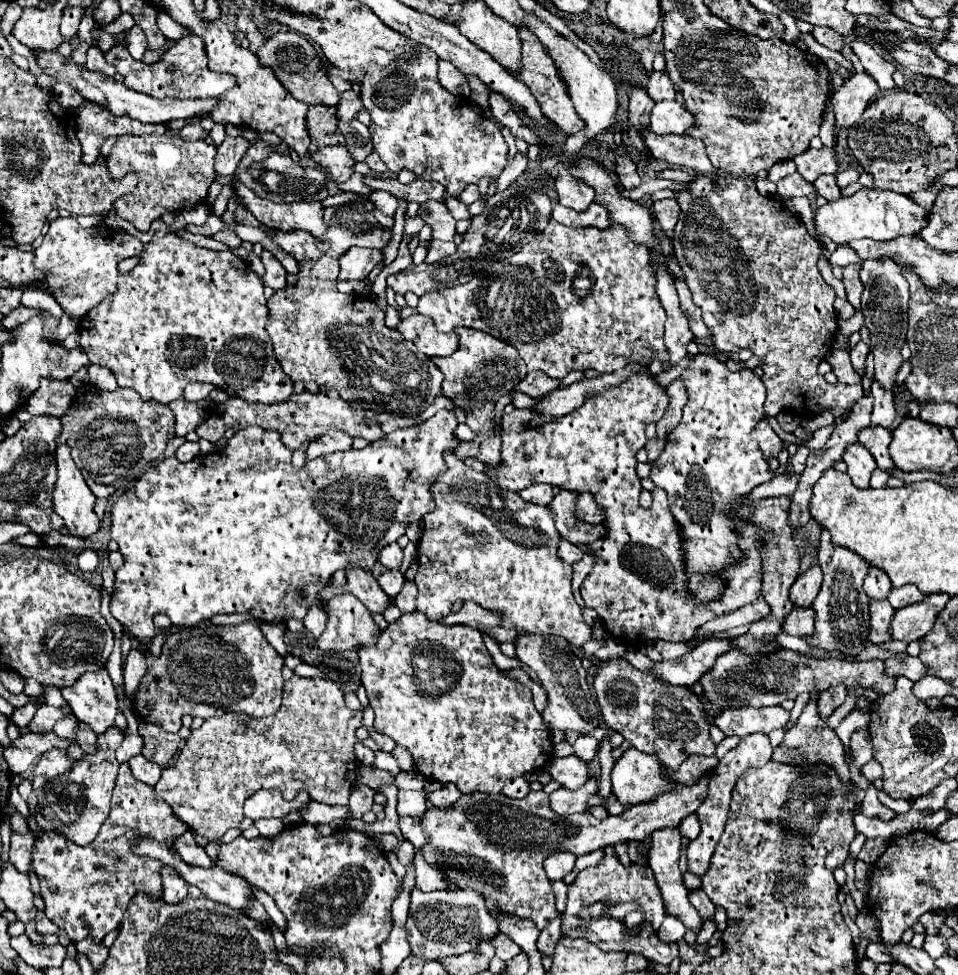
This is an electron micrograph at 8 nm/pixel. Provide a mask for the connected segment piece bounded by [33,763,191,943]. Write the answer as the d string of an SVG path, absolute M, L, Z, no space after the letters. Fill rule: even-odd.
M127 763L121 765L117 785L113 791L113 801L111 801L111 813L105 819L105 825L101 827L101 833L97 833L95 841L89 845L77 845L63 837L61 833L51 833L45 831L37 837L35 841L35 853L33 853L33 867L35 873L41 881L41 895L45 901L45 915L59 927L63 929L73 943L79 943L87 935L95 941L101 943L107 933L117 929L121 923L123 911L127 909L133 895L140 891L145 891L153 901L159 901L163 897L163 881L161 881L161 869L165 867L161 861L151 859L151 857L139 857L133 853L133 847L137 845L139 839L153 839L153 841L165 841L173 853L175 849L175 839L181 837L183 833L191 831L187 823L175 817L173 809L155 797L153 787L137 781L129 769Z

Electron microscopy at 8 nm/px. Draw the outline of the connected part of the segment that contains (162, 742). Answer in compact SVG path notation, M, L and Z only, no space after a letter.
M149 721L139 723L139 735L143 737L143 757L155 761L161 767L169 765L169 761L177 755L177 749L181 745L179 735L167 733L161 725Z

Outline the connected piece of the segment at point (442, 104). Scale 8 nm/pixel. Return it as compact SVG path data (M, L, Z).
M421 45L421 57L417 57L417 65L391 65L385 69L385 73L369 67L361 83L361 101L365 111L371 115L369 131L373 147L387 169L396 174L402 169L409 169L419 179L441 183L449 195L457 197L467 185L477 183L481 177L501 175L507 165L507 143L501 135L501 129L493 121L479 115L465 97L455 97L437 83L437 61L439 57Z

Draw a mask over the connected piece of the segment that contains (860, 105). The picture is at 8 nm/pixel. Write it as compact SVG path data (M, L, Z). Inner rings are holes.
M853 73L843 87L833 95L835 107L835 137L853 127L867 109L873 95L879 91L877 83L867 73Z

